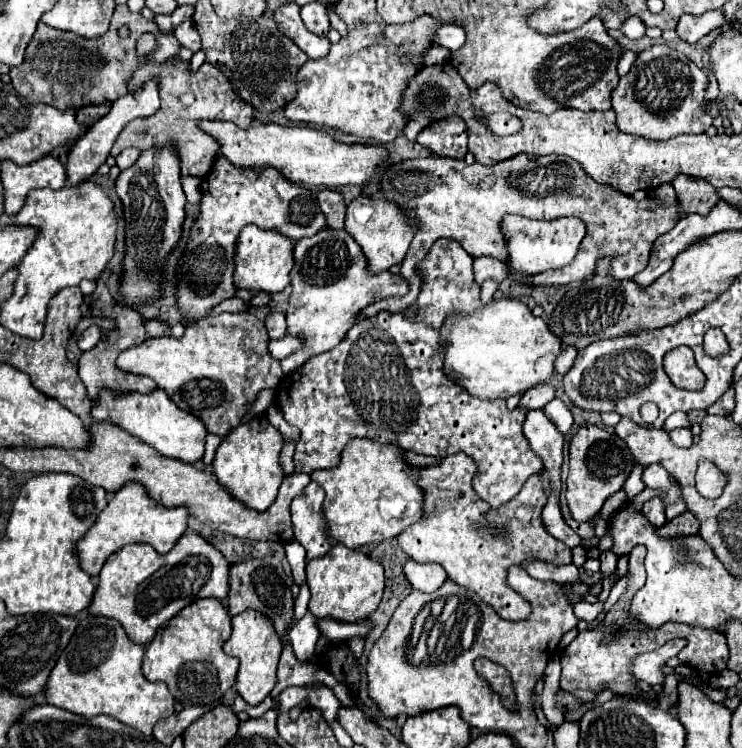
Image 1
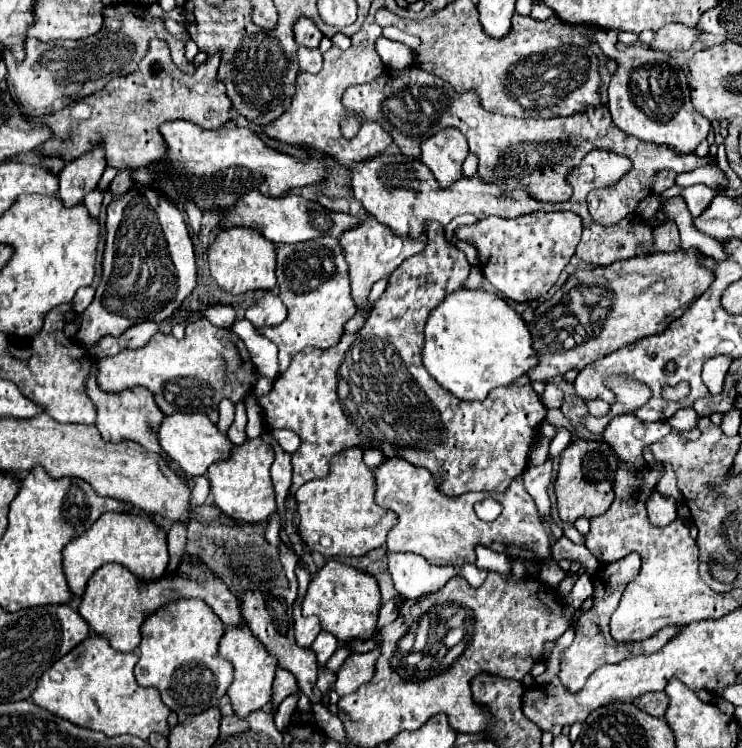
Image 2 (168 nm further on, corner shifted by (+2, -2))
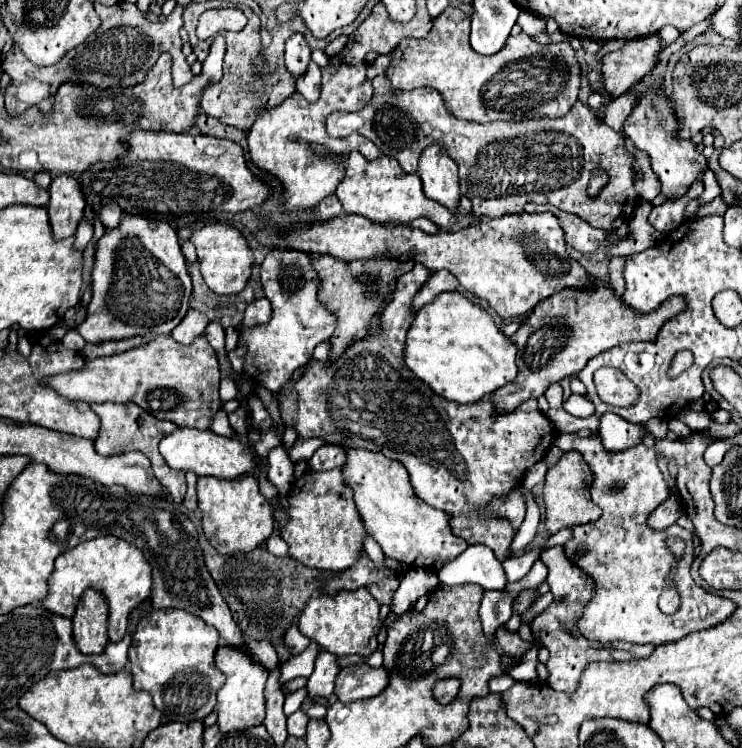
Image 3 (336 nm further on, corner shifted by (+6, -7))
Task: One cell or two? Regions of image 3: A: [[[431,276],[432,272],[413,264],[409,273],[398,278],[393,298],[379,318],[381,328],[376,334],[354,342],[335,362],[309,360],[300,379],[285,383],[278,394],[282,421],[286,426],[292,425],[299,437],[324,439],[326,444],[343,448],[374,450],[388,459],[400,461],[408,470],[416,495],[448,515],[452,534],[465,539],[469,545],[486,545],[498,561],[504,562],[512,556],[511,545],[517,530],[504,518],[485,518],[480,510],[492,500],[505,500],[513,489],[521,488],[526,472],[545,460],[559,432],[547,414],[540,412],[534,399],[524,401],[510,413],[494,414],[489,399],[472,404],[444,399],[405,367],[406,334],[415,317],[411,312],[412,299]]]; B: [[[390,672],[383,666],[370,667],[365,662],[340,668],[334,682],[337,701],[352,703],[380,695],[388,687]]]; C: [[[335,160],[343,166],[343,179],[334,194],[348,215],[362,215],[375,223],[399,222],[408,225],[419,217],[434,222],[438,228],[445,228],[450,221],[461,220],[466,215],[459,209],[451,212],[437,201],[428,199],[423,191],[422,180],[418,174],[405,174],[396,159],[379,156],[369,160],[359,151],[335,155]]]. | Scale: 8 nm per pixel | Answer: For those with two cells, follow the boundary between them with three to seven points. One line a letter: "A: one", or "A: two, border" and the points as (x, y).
A: one
B: one
C: one

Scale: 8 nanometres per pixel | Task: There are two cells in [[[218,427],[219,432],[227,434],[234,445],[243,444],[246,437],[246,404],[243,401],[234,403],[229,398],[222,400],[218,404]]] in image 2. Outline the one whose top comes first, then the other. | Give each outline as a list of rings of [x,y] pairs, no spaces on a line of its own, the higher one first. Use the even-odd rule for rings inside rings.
[[[229,398],[222,400],[220,404],[218,404],[218,422],[216,423],[216,427],[218,427],[219,432],[222,434],[227,434],[227,430],[229,430],[230,425],[234,421],[235,412],[235,403]]]
[[[243,401],[235,403],[235,412],[234,421],[230,425],[230,429],[227,430],[228,438],[231,439],[234,445],[243,444],[246,437],[246,426],[247,426],[247,416],[246,416],[246,404]]]

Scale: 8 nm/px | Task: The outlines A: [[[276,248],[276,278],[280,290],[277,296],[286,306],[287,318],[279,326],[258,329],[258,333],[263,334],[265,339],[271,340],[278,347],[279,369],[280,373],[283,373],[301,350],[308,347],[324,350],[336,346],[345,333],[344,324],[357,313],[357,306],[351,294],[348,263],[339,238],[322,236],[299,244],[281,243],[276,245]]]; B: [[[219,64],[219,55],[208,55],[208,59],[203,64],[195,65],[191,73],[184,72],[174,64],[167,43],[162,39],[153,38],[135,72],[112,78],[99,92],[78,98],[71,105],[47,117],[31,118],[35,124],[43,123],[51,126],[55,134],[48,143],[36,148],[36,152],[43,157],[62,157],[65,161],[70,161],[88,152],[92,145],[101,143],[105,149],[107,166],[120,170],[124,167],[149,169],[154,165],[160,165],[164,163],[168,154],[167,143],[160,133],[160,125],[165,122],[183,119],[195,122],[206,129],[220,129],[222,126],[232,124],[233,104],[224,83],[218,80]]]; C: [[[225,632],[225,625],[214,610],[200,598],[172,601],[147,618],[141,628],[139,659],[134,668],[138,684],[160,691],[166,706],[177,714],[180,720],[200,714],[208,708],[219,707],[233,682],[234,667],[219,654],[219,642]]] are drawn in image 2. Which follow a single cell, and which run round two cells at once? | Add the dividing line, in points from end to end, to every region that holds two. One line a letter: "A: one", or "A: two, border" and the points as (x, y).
A: one
B: one
C: one

